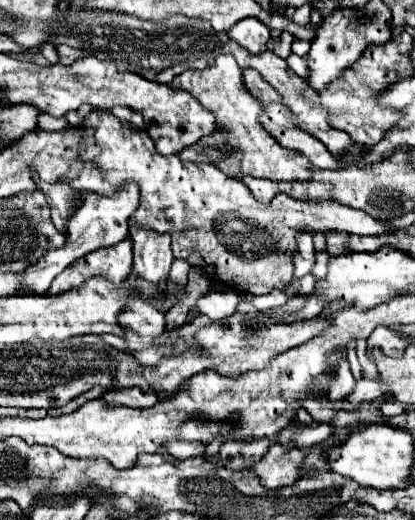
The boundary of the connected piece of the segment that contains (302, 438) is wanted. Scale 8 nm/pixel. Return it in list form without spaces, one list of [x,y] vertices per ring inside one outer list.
[[[332,424],[298,426],[298,430],[294,432],[294,438],[292,438],[292,446],[294,448],[310,448],[310,446],[316,446],[316,444],[324,442],[332,434],[334,434],[334,426]]]

